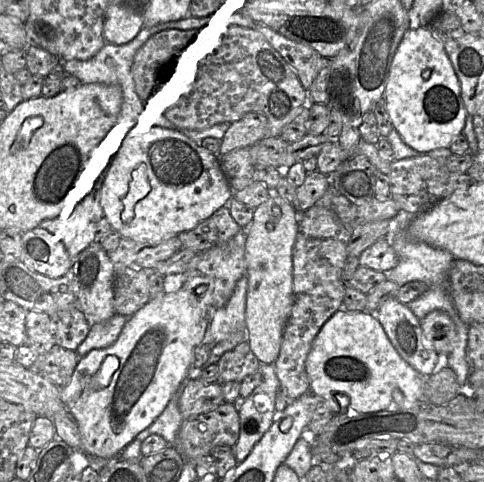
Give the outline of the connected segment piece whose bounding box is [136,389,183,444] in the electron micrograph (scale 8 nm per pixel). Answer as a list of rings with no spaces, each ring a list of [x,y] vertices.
[[[181,389],[175,392],[162,413],[148,428],[136,436],[141,442],[150,434],[157,434],[162,436],[168,444],[175,443],[183,421],[179,410],[180,392]]]

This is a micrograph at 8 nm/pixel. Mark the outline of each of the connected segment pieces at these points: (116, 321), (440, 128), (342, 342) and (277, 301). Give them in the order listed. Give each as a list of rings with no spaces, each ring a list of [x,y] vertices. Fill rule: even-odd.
[[[114,314],[107,321],[91,324],[87,336],[75,352],[81,357],[93,349],[110,346],[119,337],[127,319],[123,315]]]
[[[429,27],[410,28],[405,32],[390,65],[384,97],[393,127],[402,140],[420,154],[448,150],[452,141],[463,132],[467,110],[461,97],[460,82],[442,42]]]
[[[343,308],[336,311],[312,343],[306,359],[306,372],[310,392],[323,398],[335,415],[342,410],[346,410],[346,413],[396,411],[426,403],[424,393],[427,377],[400,356],[379,320],[367,311],[346,311]],[[395,389],[404,394],[402,406],[393,398]],[[337,394],[348,396],[349,405],[346,408],[341,408]]]
[[[270,191],[269,198],[256,207],[253,219],[246,230],[245,259],[248,278],[246,299],[246,339],[251,350],[262,364],[274,364],[280,352],[284,328],[294,304],[293,292],[293,247],[298,231],[298,212],[292,203]]]

